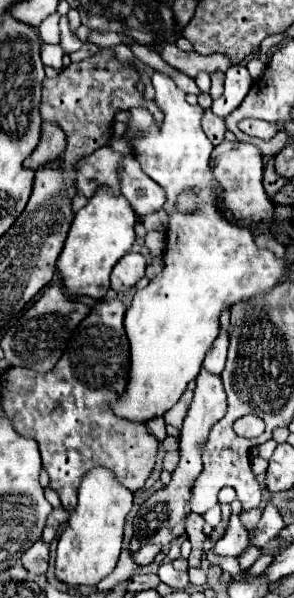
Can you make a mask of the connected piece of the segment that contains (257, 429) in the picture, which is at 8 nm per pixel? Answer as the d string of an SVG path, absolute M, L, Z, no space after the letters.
M245 414L233 424L233 430L235 430L237 436L257 438L257 436L261 436L265 432L265 422L255 414Z

